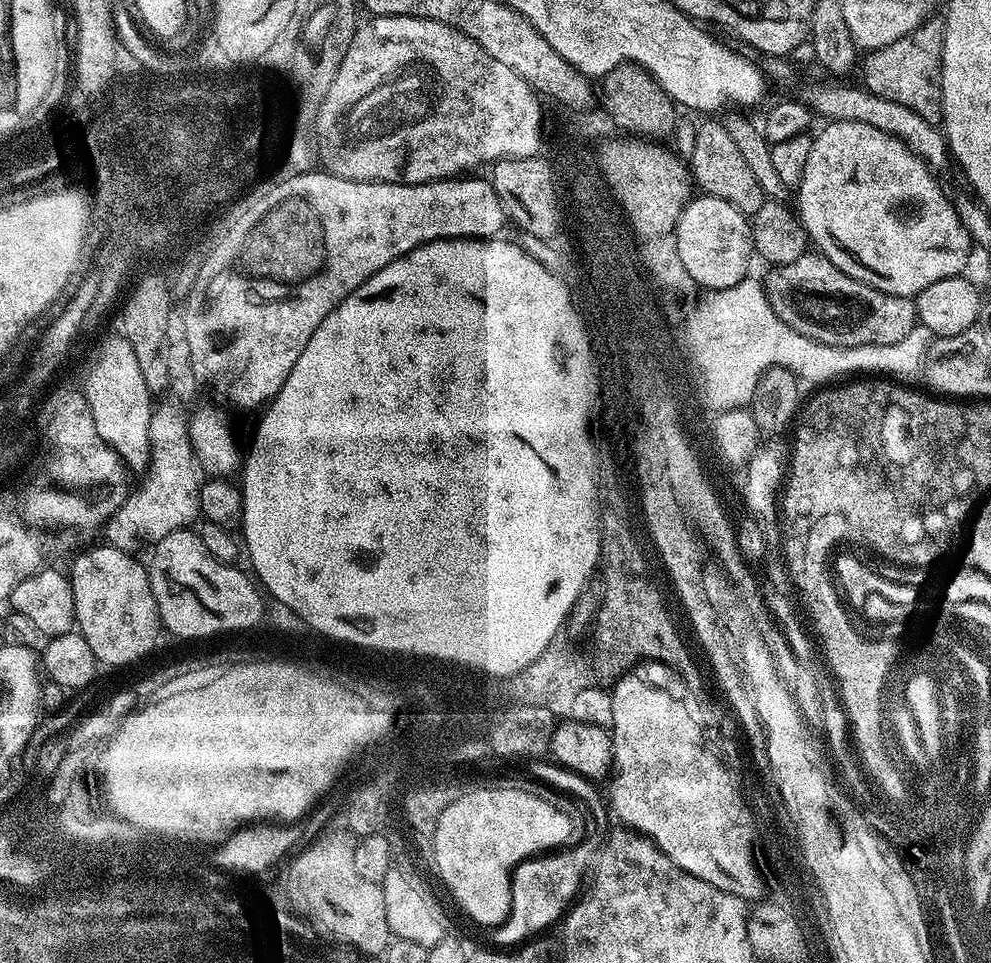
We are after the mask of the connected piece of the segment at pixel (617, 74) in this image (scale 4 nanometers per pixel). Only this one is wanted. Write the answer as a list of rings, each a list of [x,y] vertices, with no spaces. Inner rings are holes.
[[[622,63],[614,66],[599,81],[598,92],[604,95],[604,108],[608,116],[617,124],[621,133],[632,138],[643,138],[648,142],[664,142],[676,128],[678,105],[662,90],[662,86],[645,68],[637,64]]]

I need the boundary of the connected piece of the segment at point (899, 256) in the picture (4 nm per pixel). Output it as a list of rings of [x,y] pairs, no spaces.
[[[834,120],[823,126],[825,128],[820,133],[815,133],[810,158],[806,161],[806,174],[802,174],[802,182],[798,188],[798,200],[800,196],[798,215],[805,232],[808,233],[809,241],[827,260],[834,262],[834,266],[838,266],[838,270],[850,274],[850,278],[858,278],[858,282],[866,282],[866,286],[874,286],[874,290],[882,290],[886,294],[914,298],[922,290],[926,290],[926,286],[934,286],[934,282],[942,282],[942,278],[961,275],[965,271],[963,268],[968,264],[968,255],[974,252],[974,245],[966,226],[962,226],[962,222],[958,218],[956,207],[953,206],[947,195],[944,197],[939,182],[932,177],[933,169],[923,160],[918,159],[901,140],[878,130],[878,126],[866,126],[866,122],[857,120]]]

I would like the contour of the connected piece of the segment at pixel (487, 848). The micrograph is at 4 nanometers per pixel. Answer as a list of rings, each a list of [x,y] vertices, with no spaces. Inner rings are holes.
[[[478,789],[450,802],[442,810],[442,818],[437,819],[437,870],[443,887],[452,891],[470,919],[497,926],[511,910],[512,874],[517,866],[537,854],[567,845],[572,835],[570,818],[542,798]]]

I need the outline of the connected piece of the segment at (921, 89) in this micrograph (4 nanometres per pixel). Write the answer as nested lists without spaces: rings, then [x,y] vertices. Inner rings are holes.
[[[944,16],[924,21],[910,34],[890,42],[890,46],[871,49],[864,60],[863,87],[878,98],[890,98],[898,106],[914,110],[926,122],[939,125],[944,118],[944,99],[940,89],[940,67],[944,61]]]

